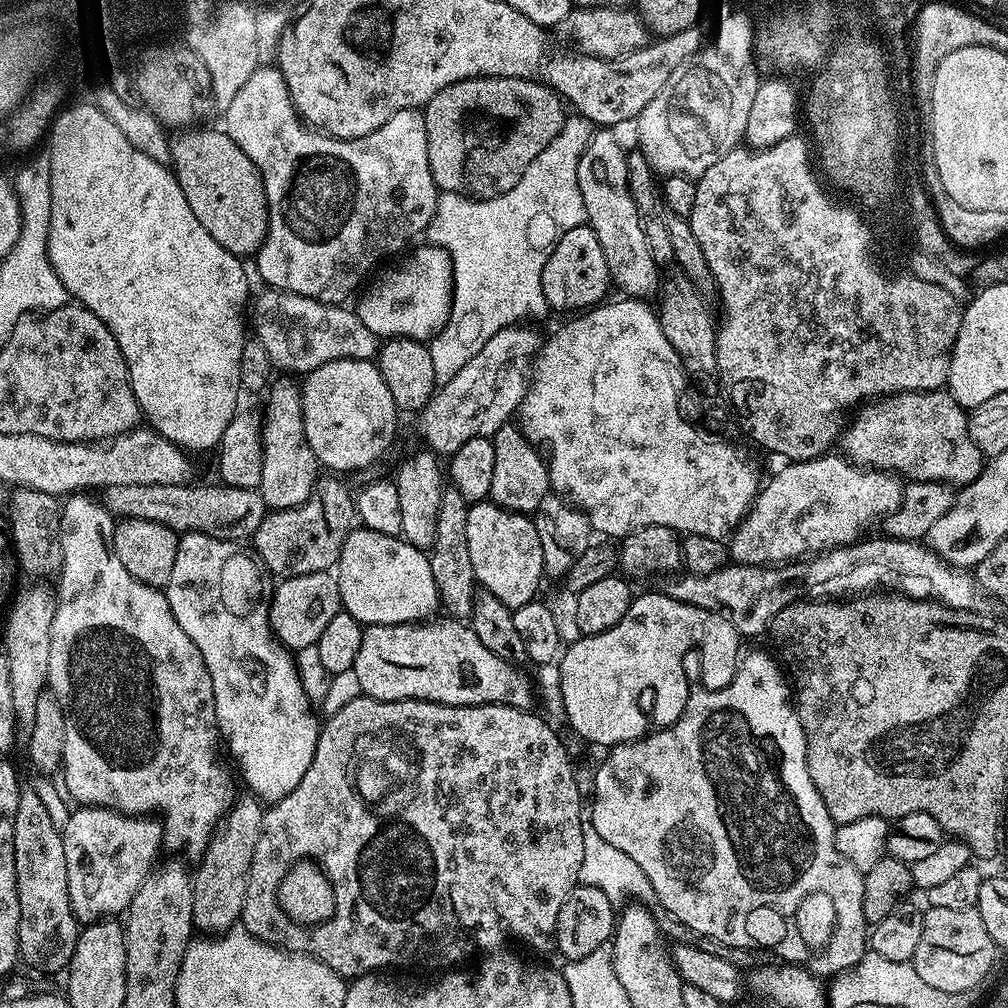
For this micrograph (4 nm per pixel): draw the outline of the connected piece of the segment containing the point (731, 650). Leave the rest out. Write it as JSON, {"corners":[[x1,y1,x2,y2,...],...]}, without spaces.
{"corners":[[653,590,653,592,644,592,635,597,630,606,630,610,626,610,626,614,622,614,622,622,618,622,614,626,610,626,610,630,606,630,602,634,594,634,593,636,580,636,572,645,563,649,562,655,558,660,558,669,560,668,560,700,564,703,564,712,568,715,568,724,581,736,584,740,589,740,592,744,601,744,604,750,614,748,618,744,629,744,632,740,639,740,640,737,648,735,650,725,648,725,648,716,644,712,636,712,636,700,640,700,644,696,644,692,652,691,654,694,654,702,652,704,652,720,656,728,668,728,674,722,678,722,678,718,682,714,682,710,686,706,690,695,690,687,688,688,688,676,684,673,684,655,692,652,697,648,700,651,700,680,705,689,725,688,734,678,737,663,742,655,742,637,737,632,735,626,728,621,727,616,719,616,710,610,702,610,698,606,690,606,678,602,674,598,670,598,665,592]]}

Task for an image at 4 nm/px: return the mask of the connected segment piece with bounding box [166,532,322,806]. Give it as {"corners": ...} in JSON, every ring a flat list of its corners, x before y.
{"corners":[[202,532,183,533,178,539,178,550,174,554,174,570,170,570,170,582,166,589,166,595,170,602,170,610,174,610,174,618,178,618,178,626,182,626,182,630,186,630,190,642,194,642,194,646,198,646,198,650,202,654,202,662,206,662,206,670,210,674,210,682,214,686,214,710,216,711,219,735,222,737,223,743,224,740,228,743,229,754,236,759,236,764,240,767,245,782,252,787,249,788,251,795,265,805,271,806,277,804,282,798,286,798,286,794,290,794,294,790,294,786,298,786,298,782,302,782,302,777,310,768,310,762,314,758,322,720,316,712,317,717,312,713,313,705,306,698,306,690,302,690,302,682,296,673,293,653,276,639,268,623,268,608,274,589,273,577,260,561,260,557,244,547,243,543,234,540,219,540]]}

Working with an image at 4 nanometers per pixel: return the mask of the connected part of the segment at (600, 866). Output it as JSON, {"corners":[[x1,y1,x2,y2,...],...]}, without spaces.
{"corners":[[591,826,585,827,582,834,580,883,589,884,598,890,602,890,602,894,606,894,606,898,610,898,613,905,620,906,625,902,639,902,644,907,655,910,654,915,660,921,661,929,673,941,681,944,693,943,694,933,686,926,678,923,665,908,660,907,658,898,654,894,654,886,650,886,650,878,646,878,646,874,642,874,638,862,634,862,634,858,629,858,622,850,617,850,614,846,610,846,610,842,606,842,606,838,602,838,602,834,598,834,598,830,594,830]]}

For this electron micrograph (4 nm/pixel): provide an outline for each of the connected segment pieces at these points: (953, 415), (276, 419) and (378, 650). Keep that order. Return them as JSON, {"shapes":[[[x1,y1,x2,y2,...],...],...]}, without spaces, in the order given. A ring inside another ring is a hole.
{"shapes":[[[947,390,898,392,894,396,885,396,875,402,865,403,851,417,838,444,839,447,844,447,841,448,843,455,862,468,875,468,881,472,899,474,904,478,909,476,907,479,912,482,936,480,942,484,963,486,974,482,974,478,982,474,986,463,984,453,978,450,974,438,970,438,968,418,969,413,962,406,958,406,958,402,954,402]],[[277,379,267,389,268,401,262,407,264,426,264,453,262,454,262,482,258,491,269,509,302,506,310,498,318,479,318,461,304,433,304,415,300,401,301,389,291,384,291,379]],[[455,618,443,619,437,619,435,622,417,622,414,624,367,625,362,634,362,646,358,650,358,658,352,667,358,674,363,695,373,696,375,700,429,700,435,704,505,704,515,708,531,709,533,707,532,688,528,685,527,678,520,673,521,669,517,665,498,658,498,654,490,654,490,650,486,650,486,646,482,646,482,642,478,642,478,634,474,634,474,630,467,623]]]}

